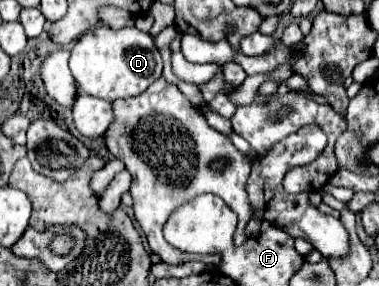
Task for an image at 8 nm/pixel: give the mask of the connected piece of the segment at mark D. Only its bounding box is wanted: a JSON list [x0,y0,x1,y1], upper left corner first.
[70,25,162,101]

